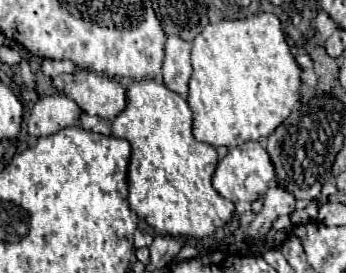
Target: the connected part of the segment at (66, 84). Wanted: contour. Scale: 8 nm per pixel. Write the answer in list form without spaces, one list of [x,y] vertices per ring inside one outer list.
[[[94,71],[62,73],[52,79],[52,87],[72,99],[84,113],[104,119],[114,119],[114,115],[126,105],[124,87]]]

